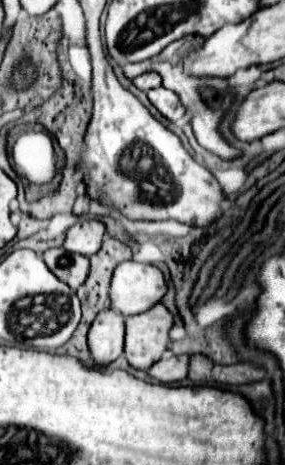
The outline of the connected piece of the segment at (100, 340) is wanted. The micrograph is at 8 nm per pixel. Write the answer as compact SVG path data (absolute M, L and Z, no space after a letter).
M115 310L97 314L89 330L89 352L97 366L107 366L123 354L123 318Z

